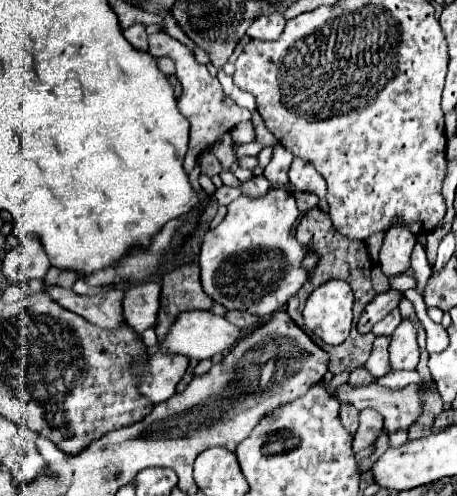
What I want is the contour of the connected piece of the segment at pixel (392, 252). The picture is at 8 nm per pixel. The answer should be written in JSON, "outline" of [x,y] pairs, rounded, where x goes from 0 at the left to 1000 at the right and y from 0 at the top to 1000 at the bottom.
{"outline":[[[867,444],[858,456],[840,468],[840,488],[832,500],[832,540],[845,556],[880,552],[897,540],[897,508],[910,492],[910,476],[897,468],[897,460]]]}

